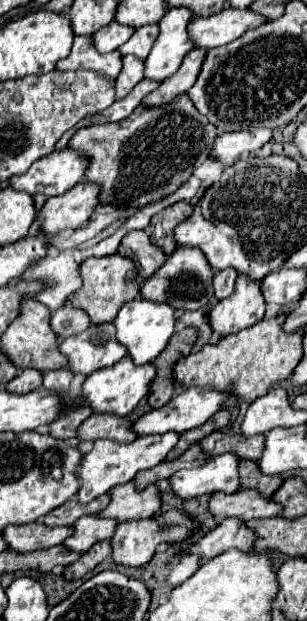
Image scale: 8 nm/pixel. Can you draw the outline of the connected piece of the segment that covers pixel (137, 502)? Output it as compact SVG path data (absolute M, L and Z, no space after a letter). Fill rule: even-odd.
M126 482L126 484L114 486L110 490L110 494L112 494L112 500L110 500L108 508L104 512L100 512L98 516L114 518L118 522L150 518L162 506L160 490L156 484L150 484L144 490L136 490L134 482Z

